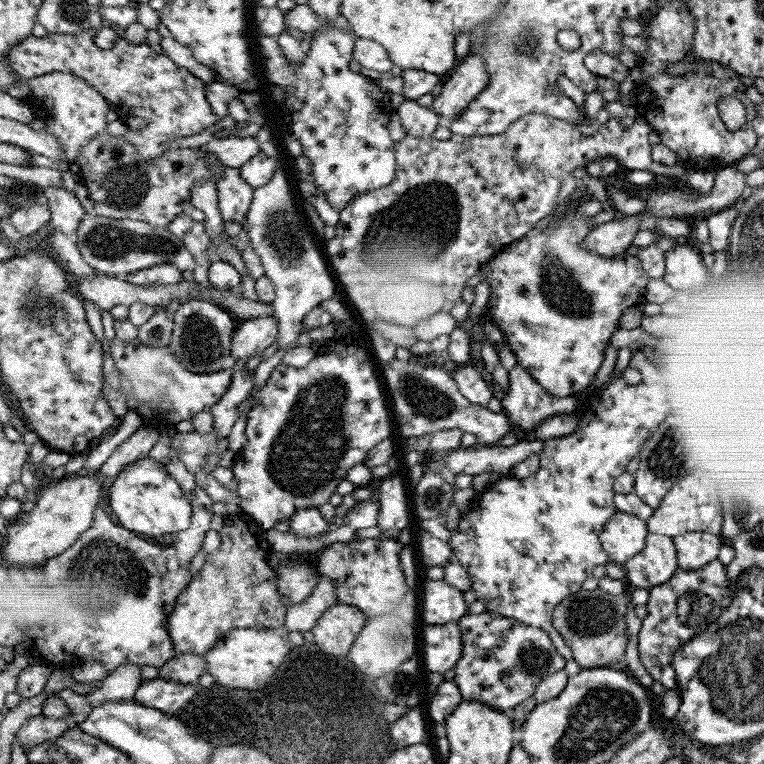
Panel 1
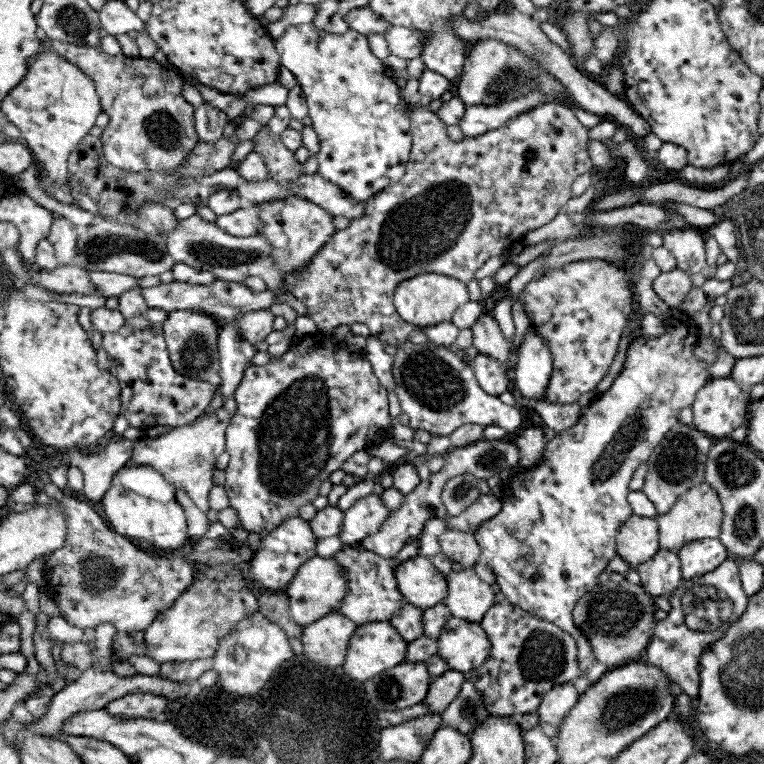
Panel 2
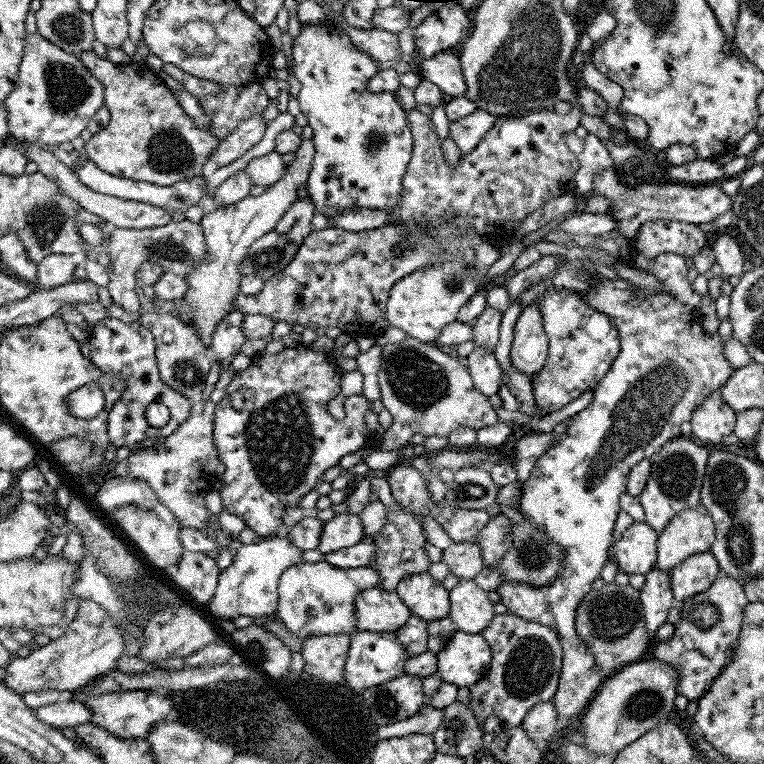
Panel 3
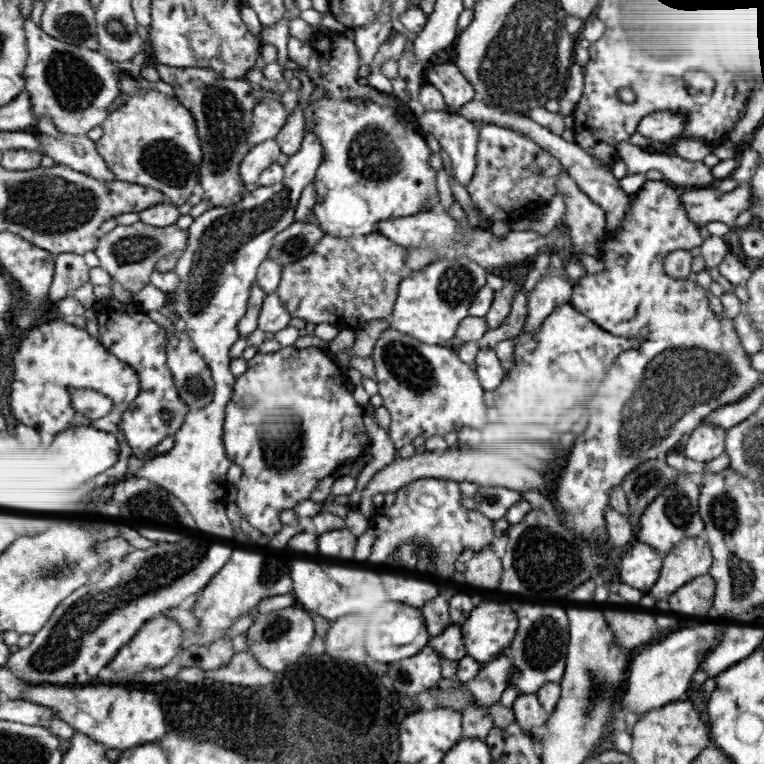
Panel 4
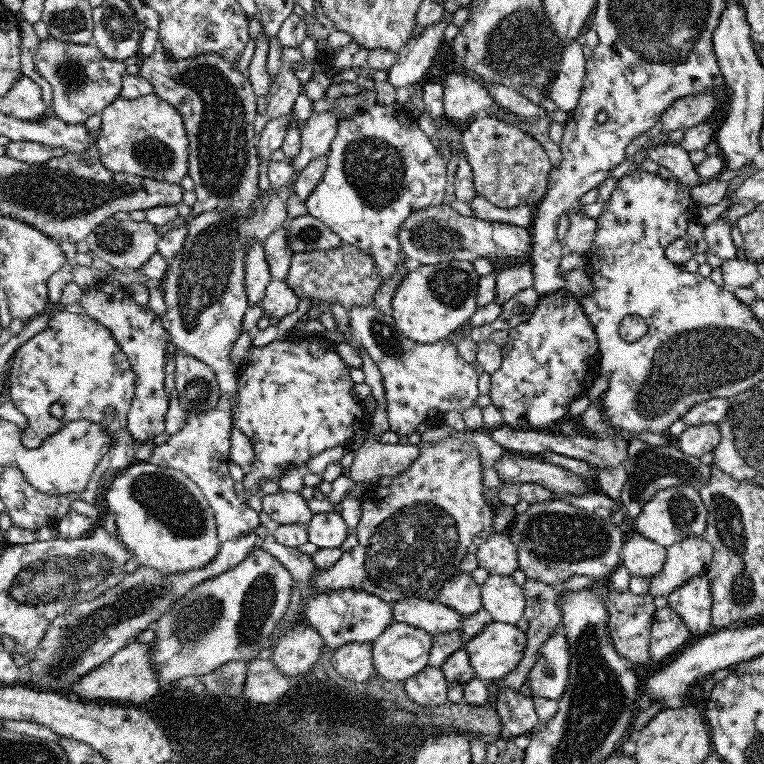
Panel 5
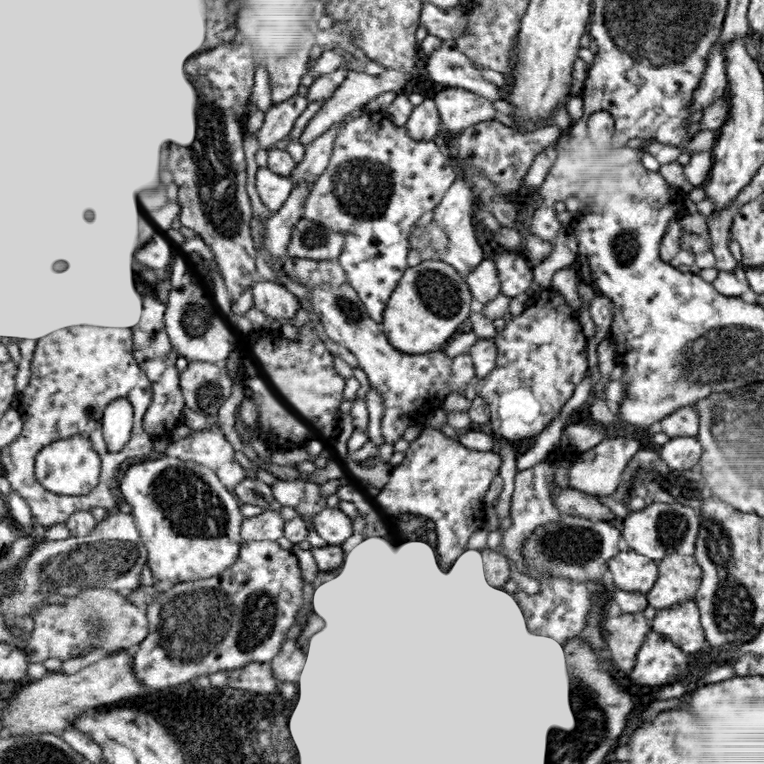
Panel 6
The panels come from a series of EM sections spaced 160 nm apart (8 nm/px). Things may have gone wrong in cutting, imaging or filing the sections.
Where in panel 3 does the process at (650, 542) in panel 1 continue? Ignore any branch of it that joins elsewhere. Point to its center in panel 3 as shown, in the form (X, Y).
(656, 595)

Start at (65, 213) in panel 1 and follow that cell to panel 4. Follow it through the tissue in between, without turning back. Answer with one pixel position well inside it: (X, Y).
(70, 272)

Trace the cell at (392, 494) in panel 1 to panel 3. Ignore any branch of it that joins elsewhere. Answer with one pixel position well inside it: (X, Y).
(344, 532)

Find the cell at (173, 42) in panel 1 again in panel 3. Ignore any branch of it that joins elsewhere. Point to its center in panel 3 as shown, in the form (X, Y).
(112, 22)

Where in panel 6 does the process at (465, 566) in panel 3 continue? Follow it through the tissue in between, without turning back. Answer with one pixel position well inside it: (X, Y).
(490, 570)

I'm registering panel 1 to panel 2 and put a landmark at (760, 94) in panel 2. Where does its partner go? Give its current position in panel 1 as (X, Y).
(754, 95)

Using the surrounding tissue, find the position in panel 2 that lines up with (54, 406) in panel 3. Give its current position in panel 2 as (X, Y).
(68, 393)

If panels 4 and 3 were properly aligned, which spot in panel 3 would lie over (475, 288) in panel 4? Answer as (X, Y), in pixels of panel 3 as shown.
(472, 287)

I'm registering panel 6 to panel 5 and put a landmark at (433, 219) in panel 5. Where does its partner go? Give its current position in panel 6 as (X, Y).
(427, 223)

